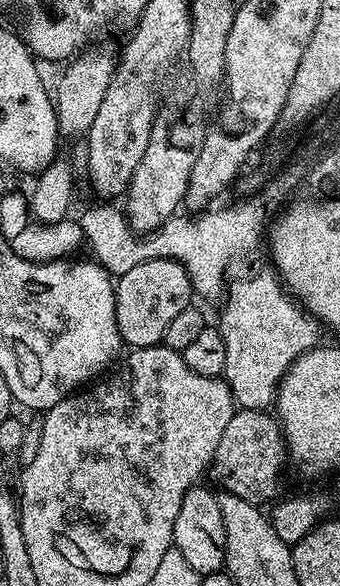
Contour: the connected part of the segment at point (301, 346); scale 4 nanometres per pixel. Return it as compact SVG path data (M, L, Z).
M271 268L268 269L253 277L240 277L237 281L227 282L228 302L225 303L218 322L222 343L226 347L226 367L222 380L230 387L232 397L241 409L267 410L276 400L276 386L280 384L286 371L307 349L316 348L322 341L320 322L306 312L304 306L285 288L279 276Z

